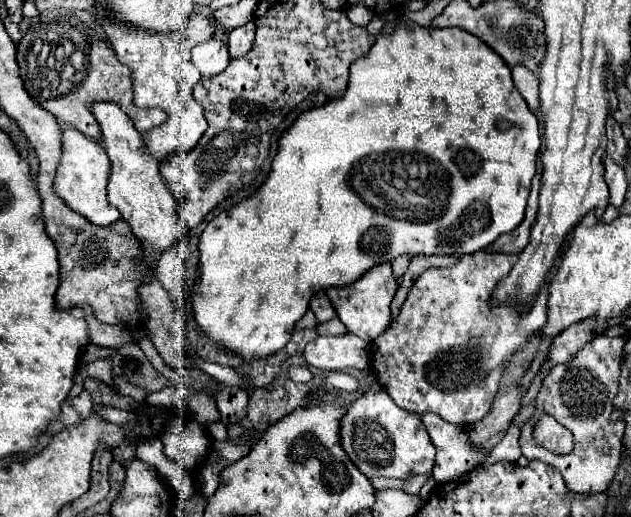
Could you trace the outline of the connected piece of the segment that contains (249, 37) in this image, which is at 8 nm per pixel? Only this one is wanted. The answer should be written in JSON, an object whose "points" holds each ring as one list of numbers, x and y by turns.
{"points":[[247,22,245,26,235,28,229,34,229,58,235,60,245,56,251,50,253,40,255,40,255,22]]}

